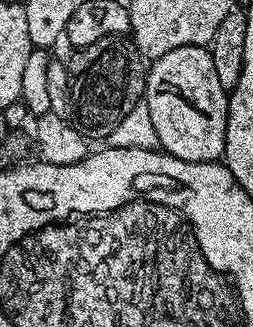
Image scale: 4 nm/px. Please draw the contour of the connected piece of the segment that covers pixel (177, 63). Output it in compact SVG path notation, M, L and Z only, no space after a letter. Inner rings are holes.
M201 45L177 47L150 62L145 78L145 102L162 152L193 163L219 161L225 151L228 100L228 90L221 87L221 79L217 77L217 70L213 67L210 48Z

